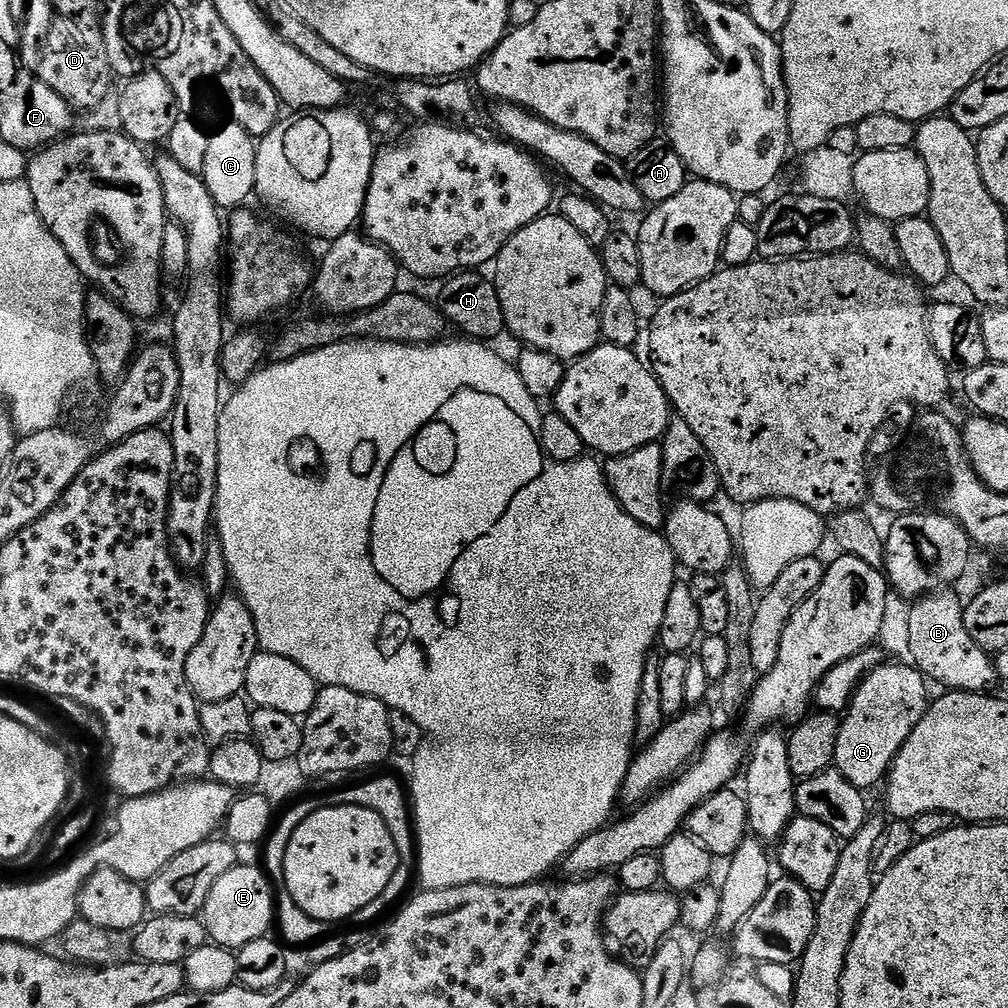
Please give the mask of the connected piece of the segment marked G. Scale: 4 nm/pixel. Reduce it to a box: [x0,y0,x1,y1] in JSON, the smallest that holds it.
[834,663,930,790]

